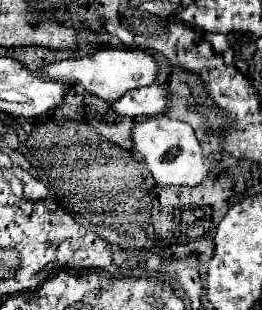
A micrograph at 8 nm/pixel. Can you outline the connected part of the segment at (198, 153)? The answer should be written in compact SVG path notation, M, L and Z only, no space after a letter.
M154 116L134 126L132 130L134 148L144 156L154 180L162 186L178 184L178 186L198 186L208 178L208 168L204 160L204 150L194 136L190 124L168 118L168 116Z

